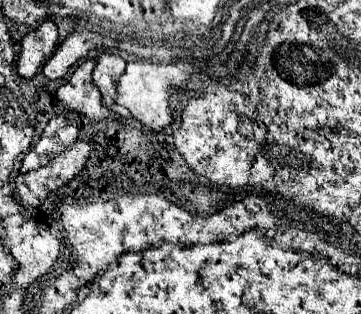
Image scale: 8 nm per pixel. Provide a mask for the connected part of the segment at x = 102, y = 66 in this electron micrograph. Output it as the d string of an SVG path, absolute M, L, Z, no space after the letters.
M103 52L99 58L97 58L97 66L93 70L93 82L97 84L101 96L103 96L103 102L109 110L113 110L115 114L123 116L123 118L129 118L129 112L121 106L115 104L115 96L117 96L117 82L119 78L123 76L125 72L125 60L121 60L117 54L109 54L109 52Z

